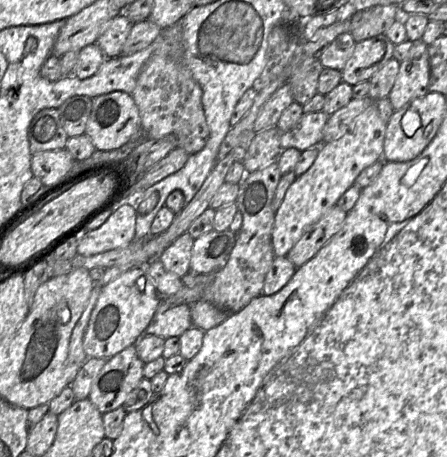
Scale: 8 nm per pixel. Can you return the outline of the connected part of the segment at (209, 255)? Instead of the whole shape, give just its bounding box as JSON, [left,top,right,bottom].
[190,230,236,274]

